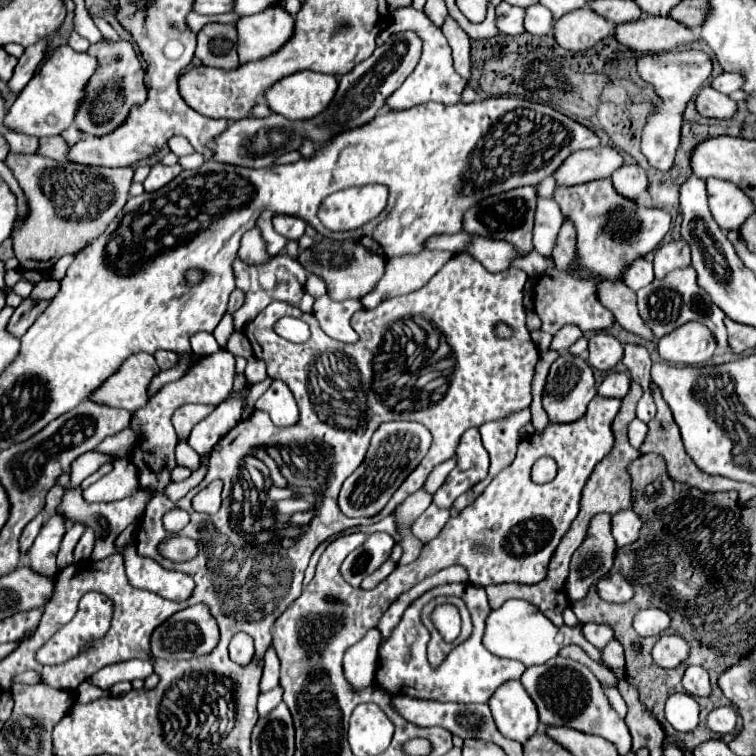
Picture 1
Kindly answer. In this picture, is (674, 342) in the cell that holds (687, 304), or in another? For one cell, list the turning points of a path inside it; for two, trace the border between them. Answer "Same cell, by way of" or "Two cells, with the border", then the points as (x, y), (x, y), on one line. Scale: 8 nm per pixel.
Two cells, with the border (659, 340), (661, 337), (675, 331), (675, 329), (682, 327), (685, 323), (699, 322), (707, 327), (711, 332), (712, 338), (715, 338), (718, 351)

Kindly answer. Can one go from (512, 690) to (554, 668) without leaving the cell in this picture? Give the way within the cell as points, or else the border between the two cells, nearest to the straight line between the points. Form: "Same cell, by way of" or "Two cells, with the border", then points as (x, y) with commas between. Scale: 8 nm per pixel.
Two cells, with the border (520, 680), (523, 687), (525, 687), (525, 691), (527, 691), (533, 703), (537, 706), (541, 725)

